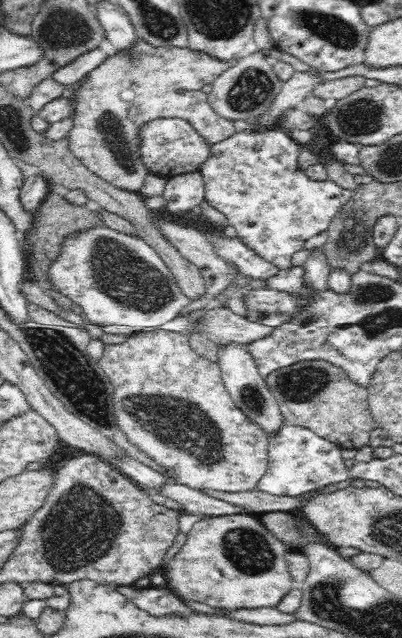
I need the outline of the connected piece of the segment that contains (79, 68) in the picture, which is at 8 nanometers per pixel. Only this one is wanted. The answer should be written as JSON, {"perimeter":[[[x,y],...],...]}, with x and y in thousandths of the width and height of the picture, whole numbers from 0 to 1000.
{"perimeter":[[[231,77],[209,86],[194,88],[187,94],[167,99],[157,107],[127,118],[129,125],[157,135],[199,129],[216,116],[256,100],[269,88],[251,77]]]}

